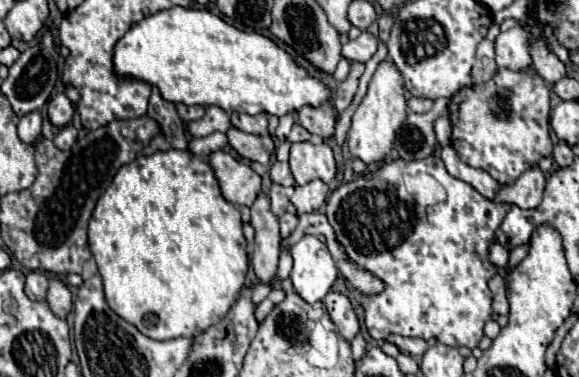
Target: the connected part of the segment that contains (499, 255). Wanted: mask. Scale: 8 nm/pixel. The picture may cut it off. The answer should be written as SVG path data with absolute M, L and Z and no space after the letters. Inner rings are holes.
M496 240L490 244L490 254L488 254L488 258L490 258L490 262L496 264L498 268L506 268L508 256L510 256L510 252L508 252L504 246L500 246Z

